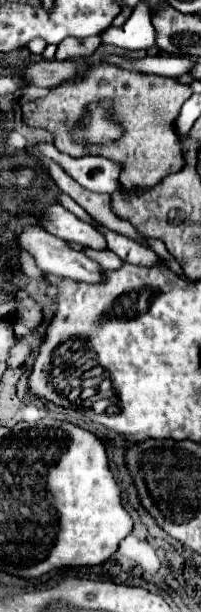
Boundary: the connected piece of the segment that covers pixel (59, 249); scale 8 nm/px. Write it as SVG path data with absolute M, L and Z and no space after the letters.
M23 225L21 227L21 233L17 235L17 245L27 251L37 267L43 271L43 273L49 273L51 277L67 277L67 279L75 279L75 281L87 281L87 283L99 283L101 279L101 265L91 261L87 255L83 255L81 251L75 251L67 245L67 241L47 233L43 227L39 225Z

